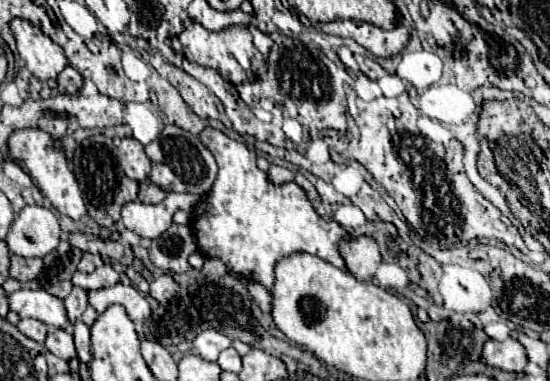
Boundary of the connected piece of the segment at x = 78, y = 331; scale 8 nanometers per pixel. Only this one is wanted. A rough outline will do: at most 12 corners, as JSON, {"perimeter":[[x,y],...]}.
{"perimeter":[[78,320],[74,342],[80,362],[90,362],[90,328]]}

